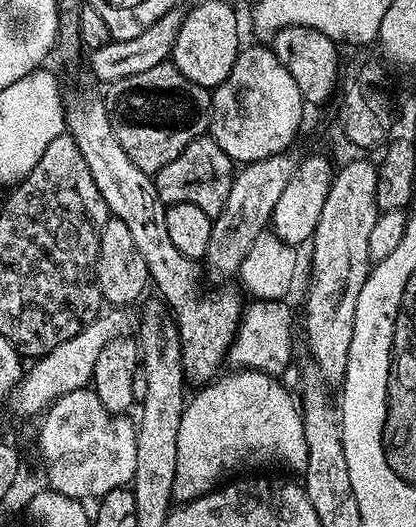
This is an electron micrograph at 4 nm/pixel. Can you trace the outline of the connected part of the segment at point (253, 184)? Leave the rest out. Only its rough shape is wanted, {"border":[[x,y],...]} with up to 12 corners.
{"border":[[289,152],[246,162],[213,218],[203,266],[240,271],[295,176]]}

